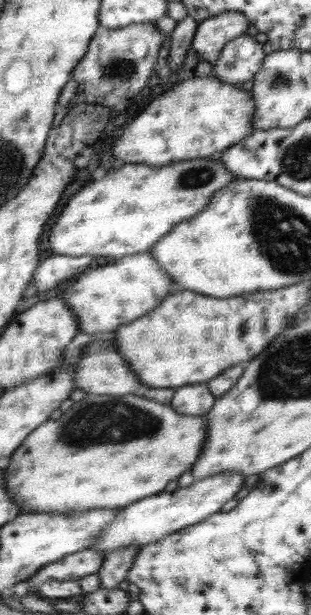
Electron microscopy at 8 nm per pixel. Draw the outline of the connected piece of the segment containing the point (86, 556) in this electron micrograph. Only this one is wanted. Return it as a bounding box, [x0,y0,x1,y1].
[26,549,105,593]

